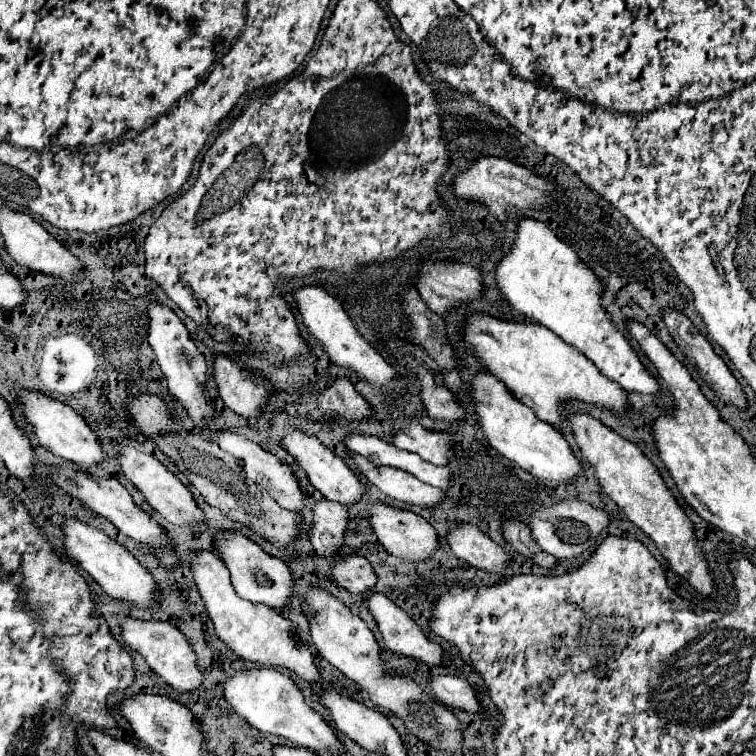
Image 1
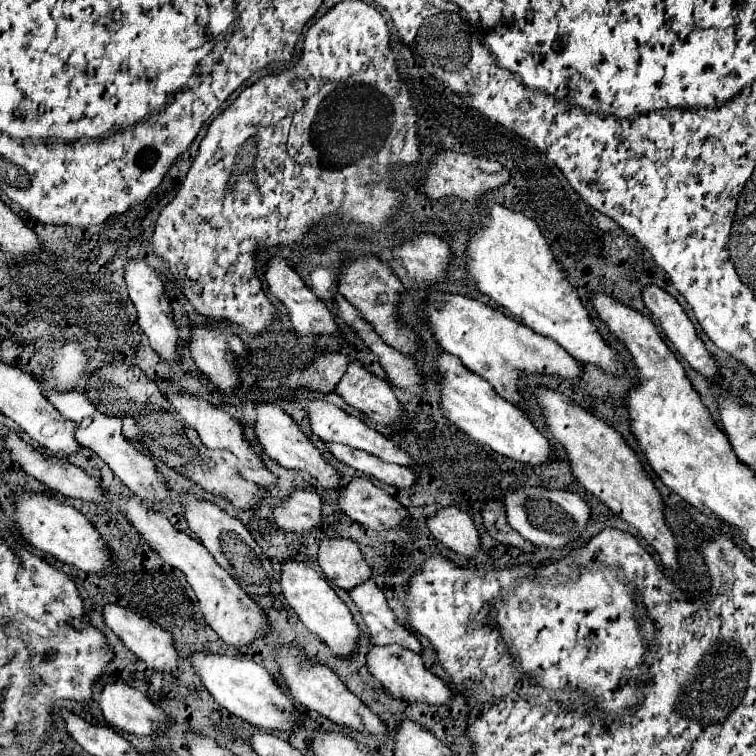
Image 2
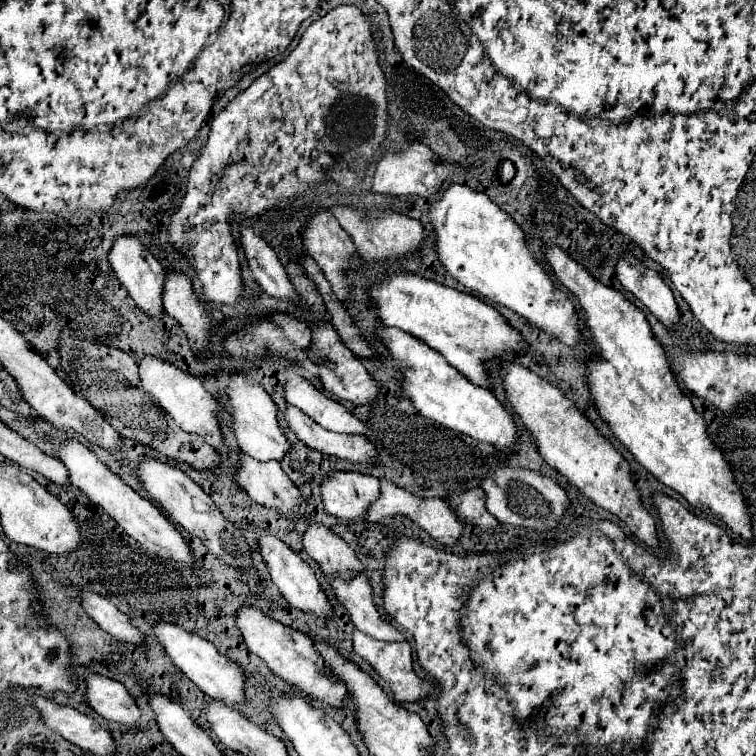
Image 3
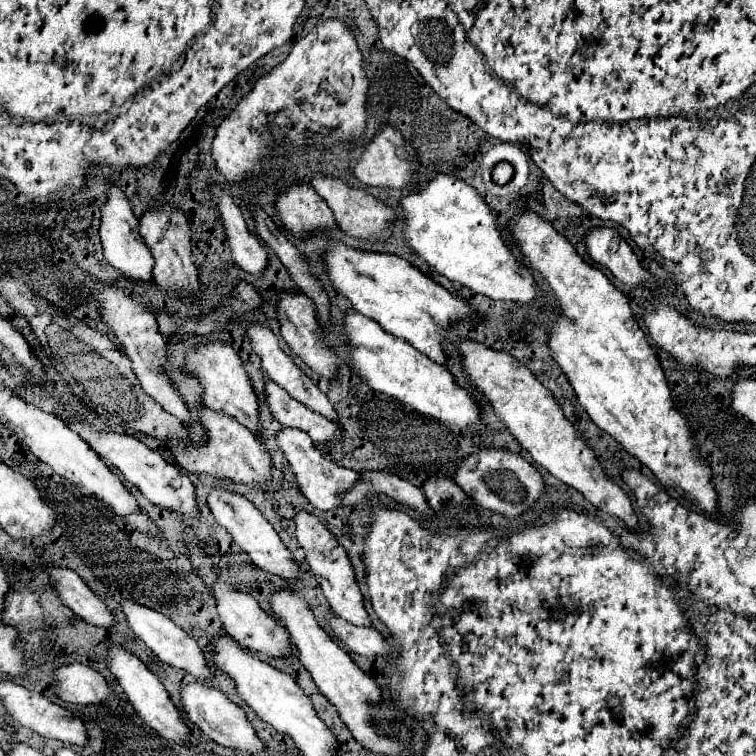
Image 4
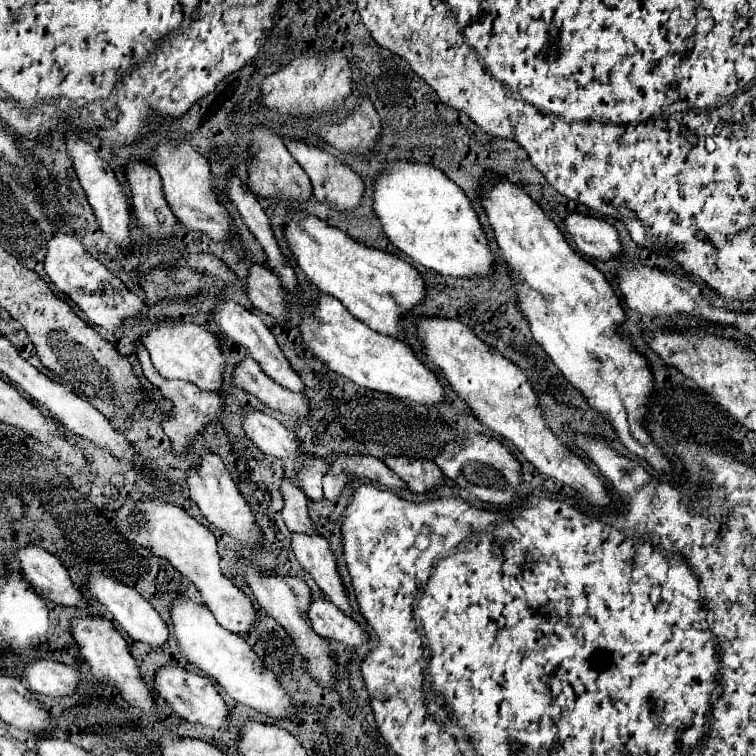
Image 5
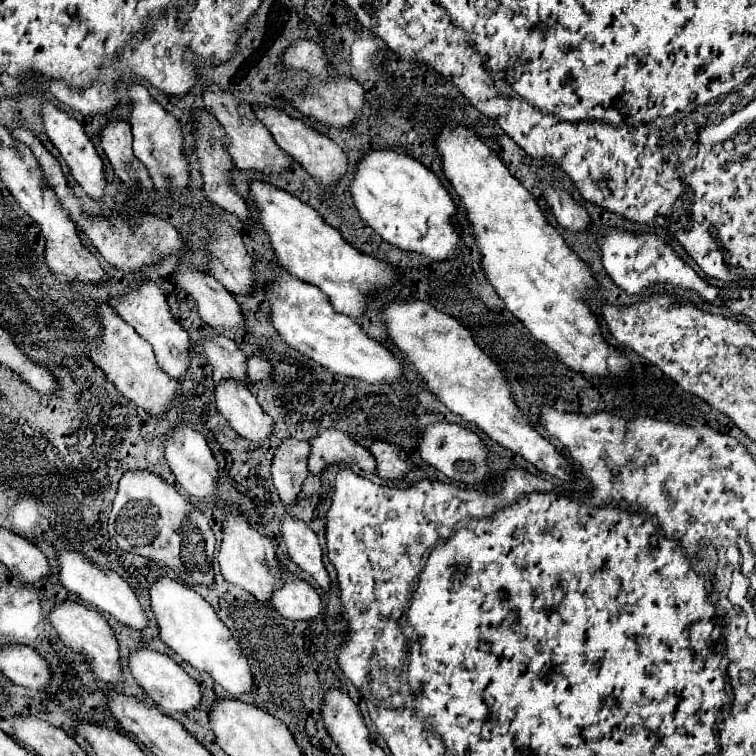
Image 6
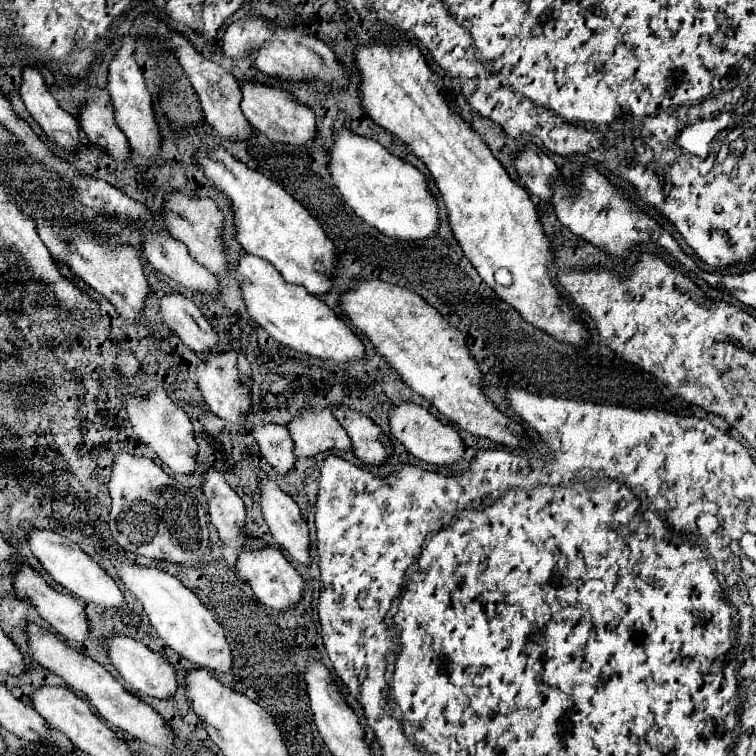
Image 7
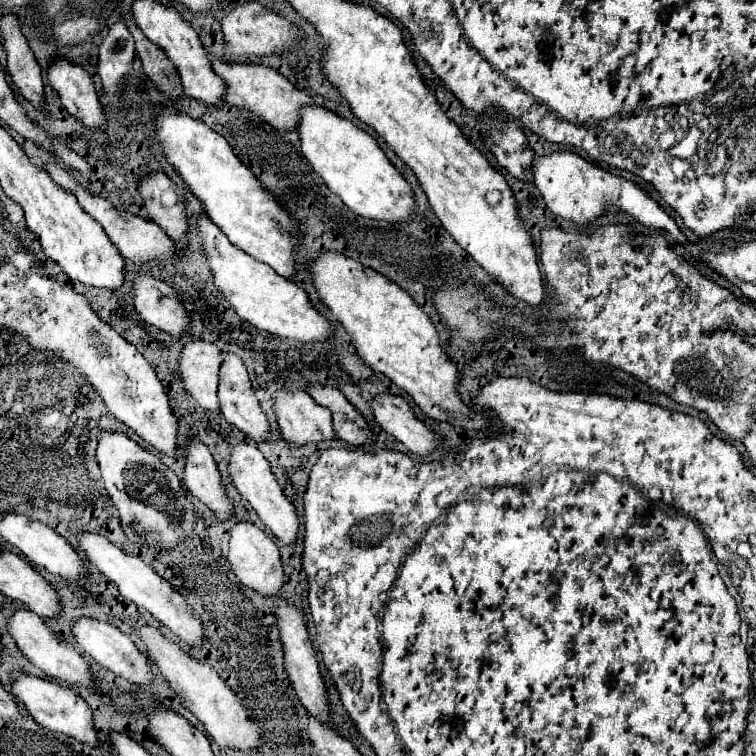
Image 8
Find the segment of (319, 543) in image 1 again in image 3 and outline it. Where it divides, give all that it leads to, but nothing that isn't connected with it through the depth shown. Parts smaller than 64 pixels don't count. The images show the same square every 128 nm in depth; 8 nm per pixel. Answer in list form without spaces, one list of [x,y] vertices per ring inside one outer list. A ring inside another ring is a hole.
[[[242,456],[238,462],[236,482],[256,504],[274,508],[282,516],[304,514],[300,508],[304,502],[300,490],[290,482],[276,460],[260,462],[250,456]]]

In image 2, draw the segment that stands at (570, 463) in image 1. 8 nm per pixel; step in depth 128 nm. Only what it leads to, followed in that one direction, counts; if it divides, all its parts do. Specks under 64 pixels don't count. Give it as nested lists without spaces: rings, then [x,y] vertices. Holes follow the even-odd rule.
[[[442,354],[438,358],[438,368],[440,368],[440,390],[442,390],[442,410],[446,418],[456,424],[462,432],[472,436],[474,440],[490,446],[494,452],[512,458],[516,462],[524,462],[528,466],[544,466],[552,460],[554,456],[554,446],[552,442],[534,428],[530,418],[514,404],[508,400],[502,400],[486,380],[478,378],[474,372],[470,372],[456,356]]]

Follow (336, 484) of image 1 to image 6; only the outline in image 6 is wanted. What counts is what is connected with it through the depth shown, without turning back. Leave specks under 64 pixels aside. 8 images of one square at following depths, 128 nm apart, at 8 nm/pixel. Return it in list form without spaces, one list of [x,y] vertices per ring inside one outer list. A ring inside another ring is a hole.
[[[144,282],[136,288],[128,288],[122,298],[112,300],[112,306],[118,312],[118,316],[126,324],[130,324],[154,348],[162,372],[166,372],[170,378],[182,378],[186,374],[186,370],[190,368],[190,352],[192,352],[190,334],[172,318],[170,306],[162,290],[154,282]]]

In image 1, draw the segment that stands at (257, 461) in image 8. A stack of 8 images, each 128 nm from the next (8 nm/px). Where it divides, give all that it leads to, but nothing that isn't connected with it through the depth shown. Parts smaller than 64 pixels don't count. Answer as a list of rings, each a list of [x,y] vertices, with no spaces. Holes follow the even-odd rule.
[[[378,592],[370,596],[368,604],[370,604],[370,612],[378,622],[378,628],[384,636],[384,644],[388,650],[402,656],[410,656],[428,666],[442,664],[442,656],[444,656],[442,646],[430,640],[412,616],[408,616],[392,600],[388,600],[384,594]]]

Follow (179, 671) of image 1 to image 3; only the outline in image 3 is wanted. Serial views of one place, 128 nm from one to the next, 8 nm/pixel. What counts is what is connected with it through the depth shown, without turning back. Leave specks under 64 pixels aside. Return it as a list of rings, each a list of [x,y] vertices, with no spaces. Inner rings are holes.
[[[82,592],[82,608],[102,630],[110,632],[120,642],[128,642],[134,646],[144,644],[144,634],[132,624],[130,616],[120,612],[108,598],[96,592]]]

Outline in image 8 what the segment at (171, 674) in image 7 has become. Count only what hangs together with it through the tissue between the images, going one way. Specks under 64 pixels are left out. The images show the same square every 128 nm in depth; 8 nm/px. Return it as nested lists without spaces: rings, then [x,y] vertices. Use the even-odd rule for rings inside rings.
[[[80,618],[74,628],[72,634],[76,636],[76,642],[80,646],[80,650],[94,658],[94,662],[98,662],[100,666],[112,670],[114,674],[122,676],[124,680],[128,680],[130,684],[138,684],[138,686],[148,686],[152,682],[152,670],[148,666],[148,656],[144,656],[136,644],[130,640],[130,636],[122,634],[116,626],[108,624],[108,622],[100,622],[100,620],[92,620],[92,618]]]

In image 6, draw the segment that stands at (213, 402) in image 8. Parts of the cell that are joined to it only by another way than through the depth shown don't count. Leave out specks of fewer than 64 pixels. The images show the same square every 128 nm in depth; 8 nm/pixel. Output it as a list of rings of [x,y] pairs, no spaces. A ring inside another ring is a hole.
[[[228,380],[216,386],[218,412],[246,440],[264,444],[274,430],[274,420],[260,408],[246,384]]]

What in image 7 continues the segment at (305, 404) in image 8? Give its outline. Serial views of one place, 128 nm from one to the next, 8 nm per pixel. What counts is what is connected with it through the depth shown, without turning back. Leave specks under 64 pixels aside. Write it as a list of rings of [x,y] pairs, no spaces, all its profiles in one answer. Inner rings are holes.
[[[302,410],[288,424],[292,440],[296,444],[294,452],[300,458],[318,456],[330,450],[352,452],[350,438],[346,430],[328,410]]]

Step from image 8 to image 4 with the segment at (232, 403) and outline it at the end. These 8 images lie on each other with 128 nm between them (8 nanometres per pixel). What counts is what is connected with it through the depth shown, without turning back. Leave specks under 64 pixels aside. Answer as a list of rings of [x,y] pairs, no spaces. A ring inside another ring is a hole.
[[[298,512],[294,522],[296,522],[298,544],[304,550],[328,552],[334,546],[338,546],[338,540],[332,536],[332,532],[316,516],[312,516],[308,512]]]

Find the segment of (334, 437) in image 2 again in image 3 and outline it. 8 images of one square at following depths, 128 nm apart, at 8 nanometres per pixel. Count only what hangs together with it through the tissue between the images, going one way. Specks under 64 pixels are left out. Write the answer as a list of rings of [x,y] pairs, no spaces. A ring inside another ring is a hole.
[[[292,376],[286,382],[286,402],[300,408],[322,428],[336,434],[366,434],[366,426],[348,412],[340,402],[334,402],[310,382],[300,376]]]

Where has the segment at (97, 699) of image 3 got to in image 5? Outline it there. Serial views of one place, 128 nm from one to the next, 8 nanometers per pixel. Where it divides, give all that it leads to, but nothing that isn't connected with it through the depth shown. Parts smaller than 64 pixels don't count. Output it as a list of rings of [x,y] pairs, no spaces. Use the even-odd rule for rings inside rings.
[[[36,660],[22,670],[24,684],[46,696],[72,696],[80,684],[80,672],[56,660]]]

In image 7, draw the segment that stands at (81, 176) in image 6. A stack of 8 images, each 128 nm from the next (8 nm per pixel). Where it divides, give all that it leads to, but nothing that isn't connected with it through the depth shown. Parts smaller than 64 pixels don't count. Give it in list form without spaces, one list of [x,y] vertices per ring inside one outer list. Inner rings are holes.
[[[24,68],[20,96],[48,140],[66,152],[76,152],[80,148],[80,128],[76,118],[58,106],[36,68]]]

